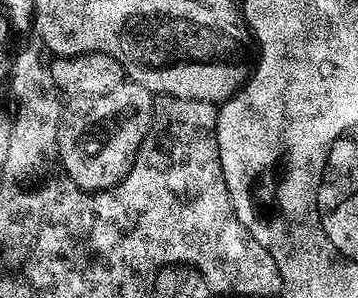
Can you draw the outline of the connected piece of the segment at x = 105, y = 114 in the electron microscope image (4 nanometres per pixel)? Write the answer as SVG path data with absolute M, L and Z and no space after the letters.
M124 82L116 86L116 90L108 90L108 94L99 96L75 96L65 105L62 114L62 127L58 129L58 159L62 162L62 169L70 175L81 188L87 192L101 192L104 188L113 188L128 174L128 170L134 165L134 155L138 153L139 146L144 142L144 138L150 132L150 127L154 121L154 101L155 97L144 86L133 82Z

